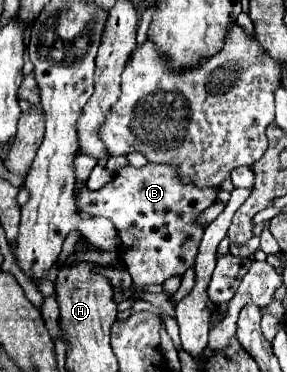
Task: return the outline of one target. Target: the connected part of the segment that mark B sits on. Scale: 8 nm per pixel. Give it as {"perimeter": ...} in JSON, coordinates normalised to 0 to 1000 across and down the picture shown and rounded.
{"perimeter":[[[282,414],[258,433],[265,492],[293,489],[265,554],[279,570],[362,581],[397,597],[397,613],[425,645],[418,672],[432,683],[418,683],[418,694],[460,742],[460,758],[474,769],[516,769],[564,763],[599,742],[634,747],[641,731],[676,715],[676,694],[711,629],[711,608],[690,602],[690,581],[753,543],[760,505],[690,505],[669,489],[641,495],[627,489],[613,446],[516,435],[495,452],[432,446],[362,505],[314,516],[296,495],[296,454],[317,454],[317,422]]]}

